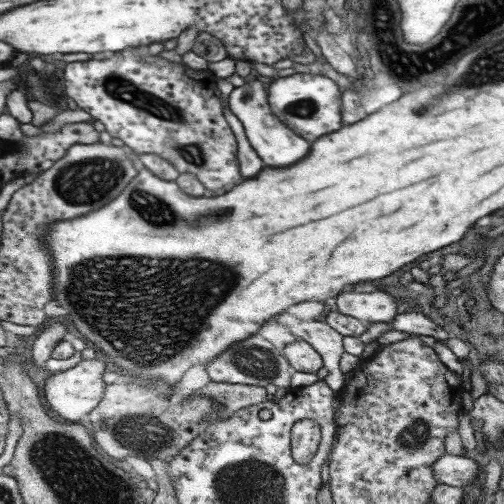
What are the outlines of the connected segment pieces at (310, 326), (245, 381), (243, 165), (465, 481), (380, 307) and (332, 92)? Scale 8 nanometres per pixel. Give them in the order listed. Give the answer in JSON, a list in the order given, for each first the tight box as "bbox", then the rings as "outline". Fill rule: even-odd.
[{"bbox":[273,312,346,393],"outline":[[[286,312],[275,315],[273,320],[281,324],[281,327],[287,328],[297,339],[309,344],[319,354],[323,368],[328,370],[326,377],[321,380],[326,382],[334,393],[339,393],[346,383],[337,366],[341,353],[345,351],[342,344],[343,336],[330,328],[325,321],[307,321]]]},{"bbox":[204,333,294,390],"outline":[[[259,333],[253,334],[251,338],[229,345],[229,349],[220,356],[213,357],[213,361],[207,361],[204,366],[210,381],[224,382],[236,385],[255,385],[264,387],[273,384],[276,387],[284,387],[288,390],[290,386],[290,376],[294,370],[285,360],[281,351],[264,340]]]},{"bbox":[223,106,263,178],"outline":[[[228,106],[223,108],[223,116],[225,116],[225,120],[227,120],[227,124],[236,140],[239,174],[241,174],[243,178],[255,176],[255,174],[263,168],[263,164],[261,164],[257,153],[248,143],[241,121],[229,110]]]},{"bbox":[434,454,481,489],"outline":[[[443,454],[435,462],[434,473],[437,484],[466,489],[479,475],[481,469],[472,459],[472,455],[453,456]]]},{"bbox":[332,292,397,325],"outline":[[[345,292],[339,294],[332,309],[356,318],[366,325],[375,322],[391,322],[397,314],[392,294],[385,292]]]},{"bbox":[268,73,342,138],"outline":[[[295,73],[291,76],[273,79],[268,87],[268,104],[273,114],[301,138],[315,138],[329,134],[341,126],[342,121],[342,93],[340,88],[330,78],[321,74]]]}]

